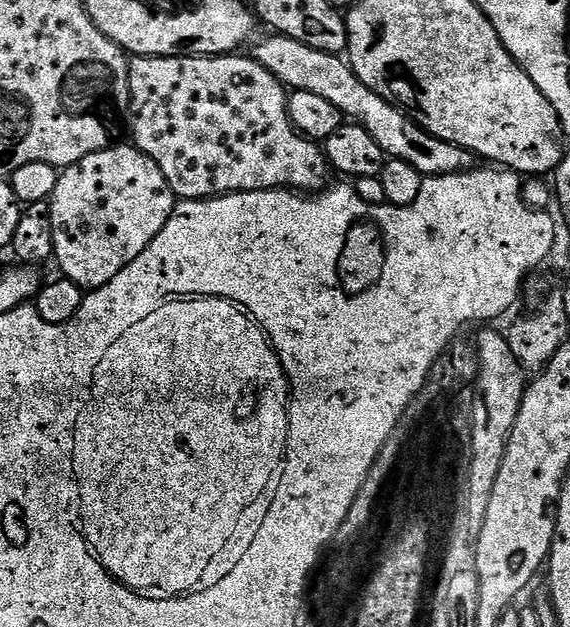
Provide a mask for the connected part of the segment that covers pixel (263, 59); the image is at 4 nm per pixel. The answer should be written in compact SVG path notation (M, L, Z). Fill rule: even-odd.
M273 33L268 37L270 39L263 40L251 51L252 58L263 64L286 88L316 93L317 96L331 101L331 105L335 105L335 109L339 109L346 120L367 129L367 133L375 137L379 149L383 149L389 159L407 161L407 165L415 168L422 177L474 170L473 152L427 133L394 103L388 103L383 97L379 97L379 93L363 85L363 81L359 81L357 74L341 55L328 55L319 49L311 49L285 35Z

